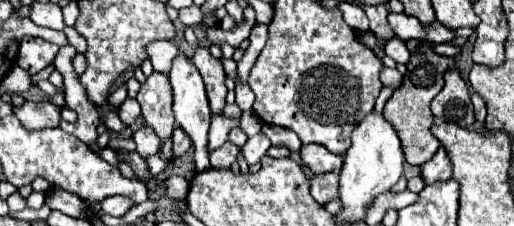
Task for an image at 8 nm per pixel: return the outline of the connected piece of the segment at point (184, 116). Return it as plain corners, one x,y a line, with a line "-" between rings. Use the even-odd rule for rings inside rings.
178,52
178,56
172,60
172,70
168,74
172,90
174,90
174,116
176,122
182,126
182,130
190,136
192,144
194,144
194,154
196,154
196,172
204,172
210,170
210,160
208,160
208,126
210,126
210,108
208,108
208,98
206,98
206,90
204,90
204,82
200,78
200,72
196,70
196,66
192,64
192,60
184,54

